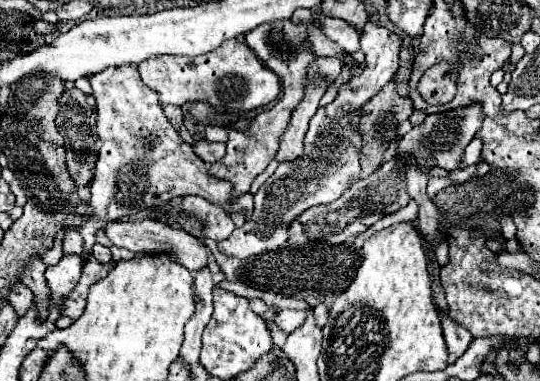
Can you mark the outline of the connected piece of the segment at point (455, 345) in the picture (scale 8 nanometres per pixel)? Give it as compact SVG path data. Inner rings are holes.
M438 311L438 315L442 323L442 333L448 345L448 363L454 363L454 359L458 359L466 351L466 347L472 343L472 335L442 311Z

